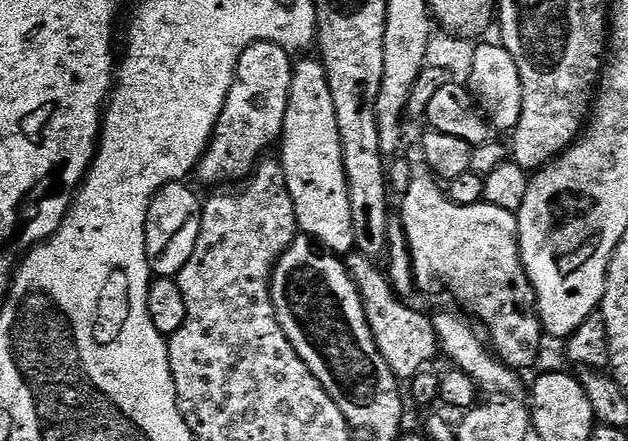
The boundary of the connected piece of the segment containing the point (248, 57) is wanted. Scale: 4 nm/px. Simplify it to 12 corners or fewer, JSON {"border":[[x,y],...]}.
{"border":[[288,51],[239,53],[197,163],[209,185],[246,179],[281,134]]}

